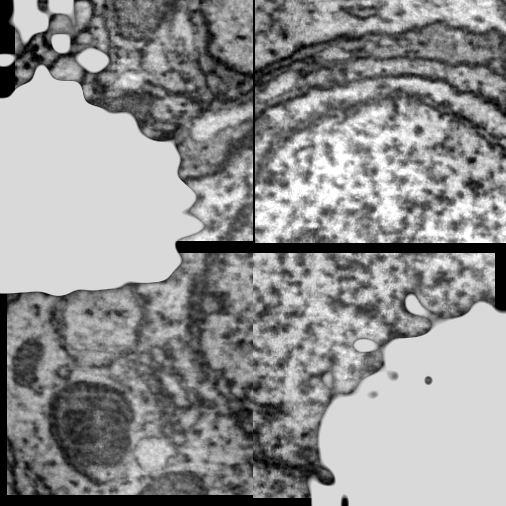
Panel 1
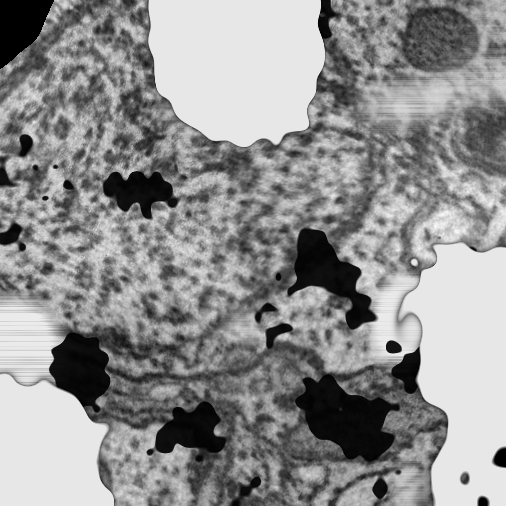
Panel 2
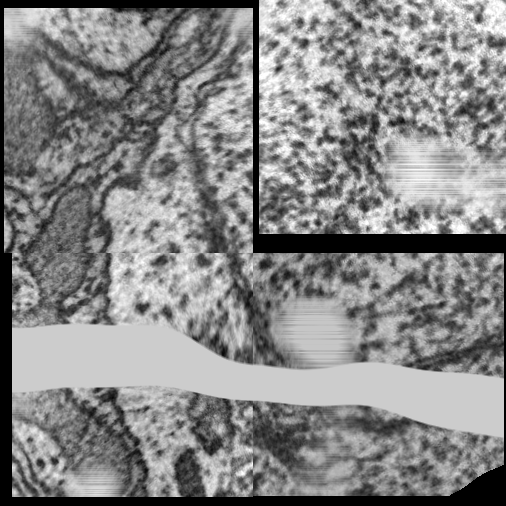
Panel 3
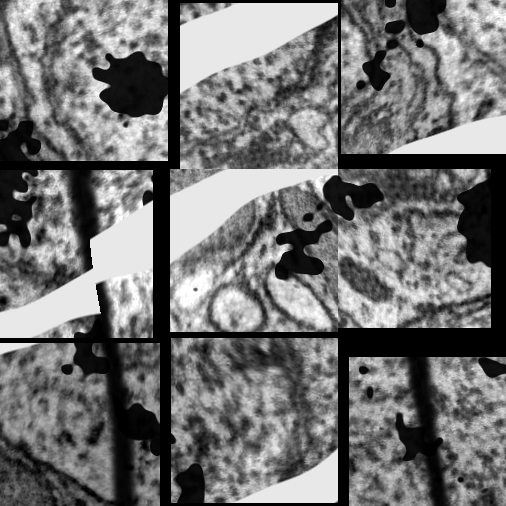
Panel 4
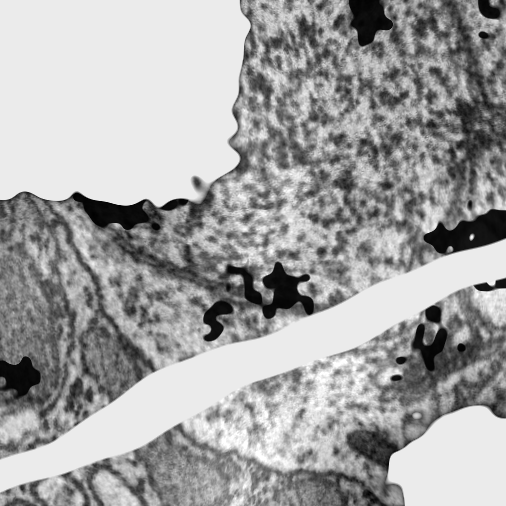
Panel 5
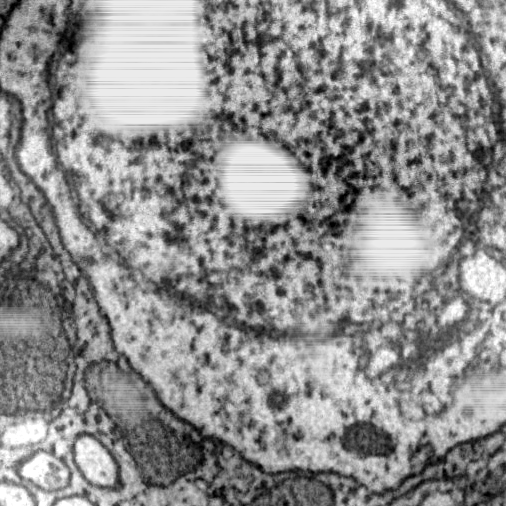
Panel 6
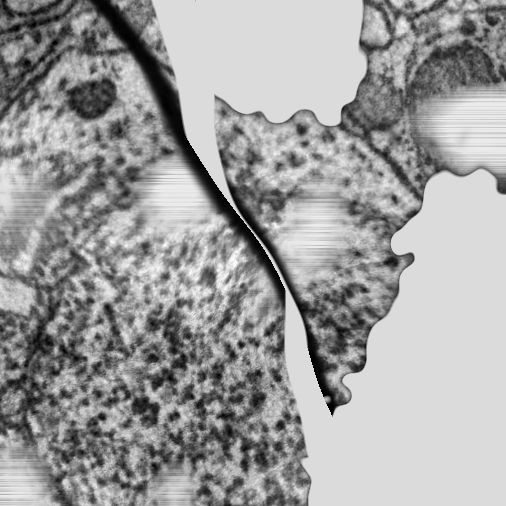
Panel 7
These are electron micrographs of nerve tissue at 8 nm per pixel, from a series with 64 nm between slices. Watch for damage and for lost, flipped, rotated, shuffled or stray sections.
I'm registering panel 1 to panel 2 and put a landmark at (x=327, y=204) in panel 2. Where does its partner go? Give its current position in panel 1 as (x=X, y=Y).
(x=217, y=305)

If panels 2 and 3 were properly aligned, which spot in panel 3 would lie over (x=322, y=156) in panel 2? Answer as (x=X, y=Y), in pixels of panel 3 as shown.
(x=300, y=290)

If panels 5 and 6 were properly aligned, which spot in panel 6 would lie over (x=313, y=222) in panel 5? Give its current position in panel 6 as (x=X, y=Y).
(x=318, y=236)

